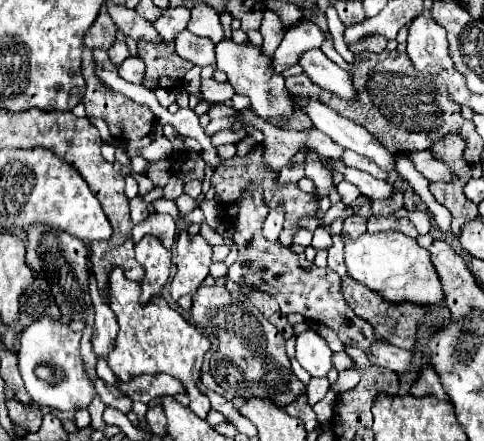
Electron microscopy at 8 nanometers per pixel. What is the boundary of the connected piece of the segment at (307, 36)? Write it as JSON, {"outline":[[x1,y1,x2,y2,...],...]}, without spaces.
{"outline":[[301,22,299,26,291,26,285,32,283,42,279,44,279,48,273,54,271,70,275,74,281,74,283,70,297,64,299,56,305,50,321,48,321,44,323,44,323,32,313,22]]}

